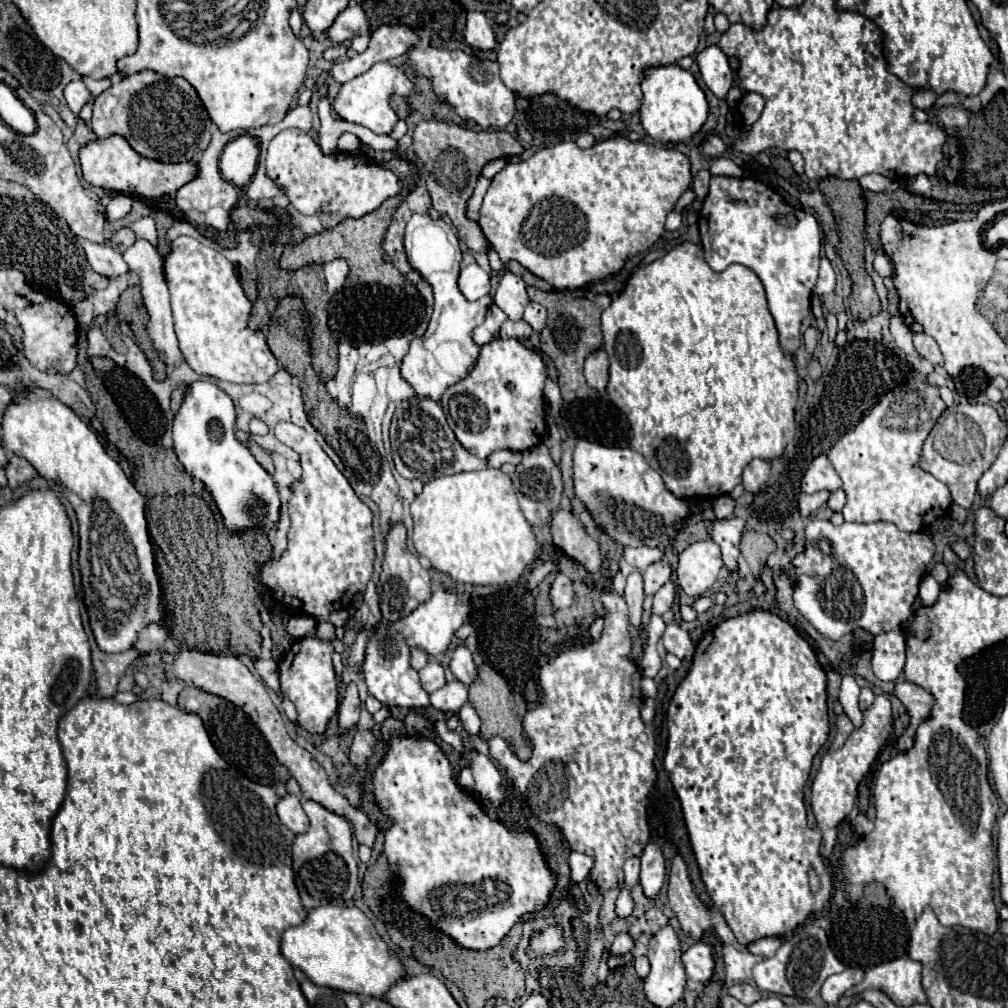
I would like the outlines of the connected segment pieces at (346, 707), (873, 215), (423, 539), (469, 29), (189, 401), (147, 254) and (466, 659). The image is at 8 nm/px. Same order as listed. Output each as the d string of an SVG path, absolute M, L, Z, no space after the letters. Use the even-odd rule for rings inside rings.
M350 682L350 684L346 686L346 694L344 694L344 700L342 700L342 704L340 704L340 714L338 714L340 728L342 728L342 730L352 728L352 726L358 722L358 716L360 716L360 698L358 698L356 684Z
M898 188L896 192L864 192L866 200L866 240L872 246L878 246L878 228L884 216L892 212L892 208L906 208L910 212L920 210L920 212L930 212L930 210L940 210L944 204L934 202L924 196L914 196L908 190Z
M484 468L476 472L460 472L452 476L440 476L424 484L422 492L410 506L414 532L412 542L420 556L426 556L440 572L450 574L462 584L508 584L520 578L526 566L536 556L536 536L528 520L524 518L518 498L508 474L496 468Z
M468 12L466 26L466 44L478 50L492 50L496 46L496 38L490 26L490 20L484 12Z
M190 382L172 422L174 452L184 464L186 472L196 480L202 480L210 490L230 532L256 526L262 526L266 532L270 532L278 520L278 486L272 476L254 460L250 450L236 440L234 422L236 410L226 392L212 382Z
M136 240L126 252L124 252L124 262L128 264L128 268L140 272L140 286L142 286L142 296L144 296L144 304L146 310L150 314L148 320L148 332L150 338L154 340L154 348L158 348L158 352L162 352L162 360L166 362L168 368L176 366L178 362L182 362L182 352L178 352L178 340L174 336L174 324L172 324L172 312L170 312L170 298L168 298L168 288L166 288L166 280L164 280L164 260L162 256L150 246L150 242L146 240Z
M458 646L454 652L452 652L452 660L450 660L450 666L452 674L464 684L464 686L470 686L476 678L476 666L472 662L472 654L468 652L466 646Z

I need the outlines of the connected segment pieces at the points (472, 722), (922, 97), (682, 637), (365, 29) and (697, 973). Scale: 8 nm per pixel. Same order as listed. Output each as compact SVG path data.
M464 704L462 710L458 712L458 718L460 718L462 728L466 730L466 734L468 734L470 738L474 738L474 736L478 734L478 730L480 730L480 718L478 718L476 710L474 710L470 704Z
M918 90L912 96L912 104L920 110L928 110L934 104L934 100L936 100L936 94L930 92L930 90Z
M676 622L666 626L666 630L662 634L662 642L664 642L666 650L672 652L672 654L676 654L680 660L682 658L688 658L690 660L694 656L694 644L692 644L688 632L682 630Z
M348 4L348 8L344 8L336 20L332 22L332 26L326 30L326 38L332 40L334 44L342 44L346 40L352 40L354 36L364 36L370 34L370 26L366 20L364 10L358 4Z
M704 942L692 944L684 954L682 954L682 964L686 970L686 976L694 982L708 982L712 972L714 972L714 958L710 952L710 946Z

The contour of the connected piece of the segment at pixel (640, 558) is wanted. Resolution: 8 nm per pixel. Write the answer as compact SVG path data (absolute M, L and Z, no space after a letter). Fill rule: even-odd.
M638 546L638 548L626 548L624 558L636 566L640 572L644 572L652 562L660 560L664 552L660 548L650 548L650 546Z

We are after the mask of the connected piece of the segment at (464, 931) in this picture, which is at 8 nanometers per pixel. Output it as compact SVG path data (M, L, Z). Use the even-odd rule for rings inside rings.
M402 736L402 738L392 738L390 742L390 750L384 758L384 762L376 768L374 772L374 794L376 794L376 802L382 806L382 810L394 818L394 824L386 830L386 838L384 838L384 852L390 860L390 864L394 864L394 868L398 868L398 876L402 876L402 900L406 900L406 904L410 904L410 908L418 908L418 912L422 912L424 916L430 918L430 922L436 928L442 928L442 932L446 932L448 936L454 936L454 940L458 944L462 944L464 948L470 950L488 950L500 944L502 936L506 936L510 932L510 928L514 926L514 922L522 920L524 914L530 912L538 912L546 906L548 902L548 894L552 892L554 884L556 884L556 876L550 872L550 868L546 866L544 854L538 846L538 840L534 834L530 832L510 832L504 828L502 822L498 820L490 820L486 816L486 812L482 810L478 798L470 792L464 792L454 780L452 780L452 772L450 772L450 764L446 760L446 756L442 754L442 750L424 738L410 738L410 736Z

